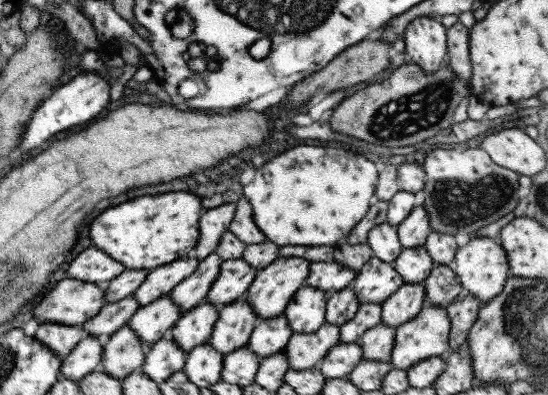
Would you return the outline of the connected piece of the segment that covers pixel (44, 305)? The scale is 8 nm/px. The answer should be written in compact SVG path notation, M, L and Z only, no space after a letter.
M73 278L59 280L55 288L51 288L39 299L39 303L31 308L31 314L27 314L29 318L41 323L52 322L67 326L81 326L89 317L96 315L105 303L103 285L89 284Z

